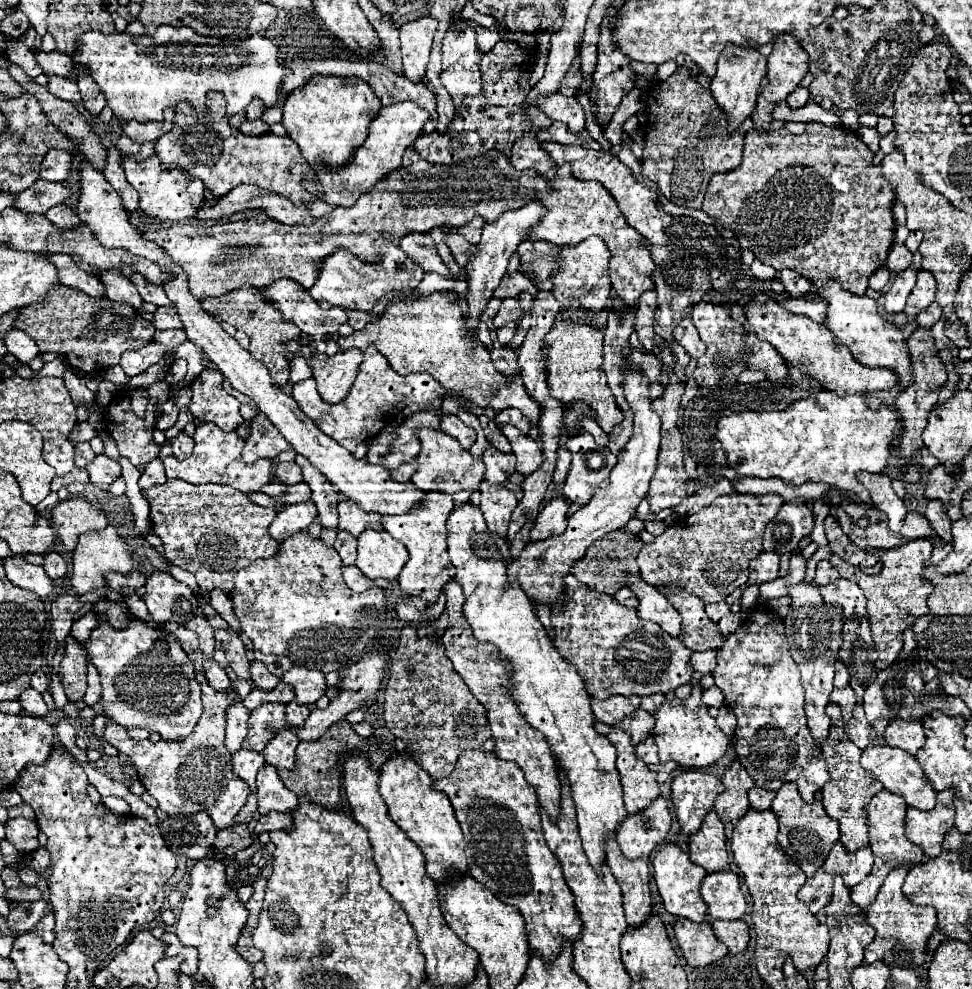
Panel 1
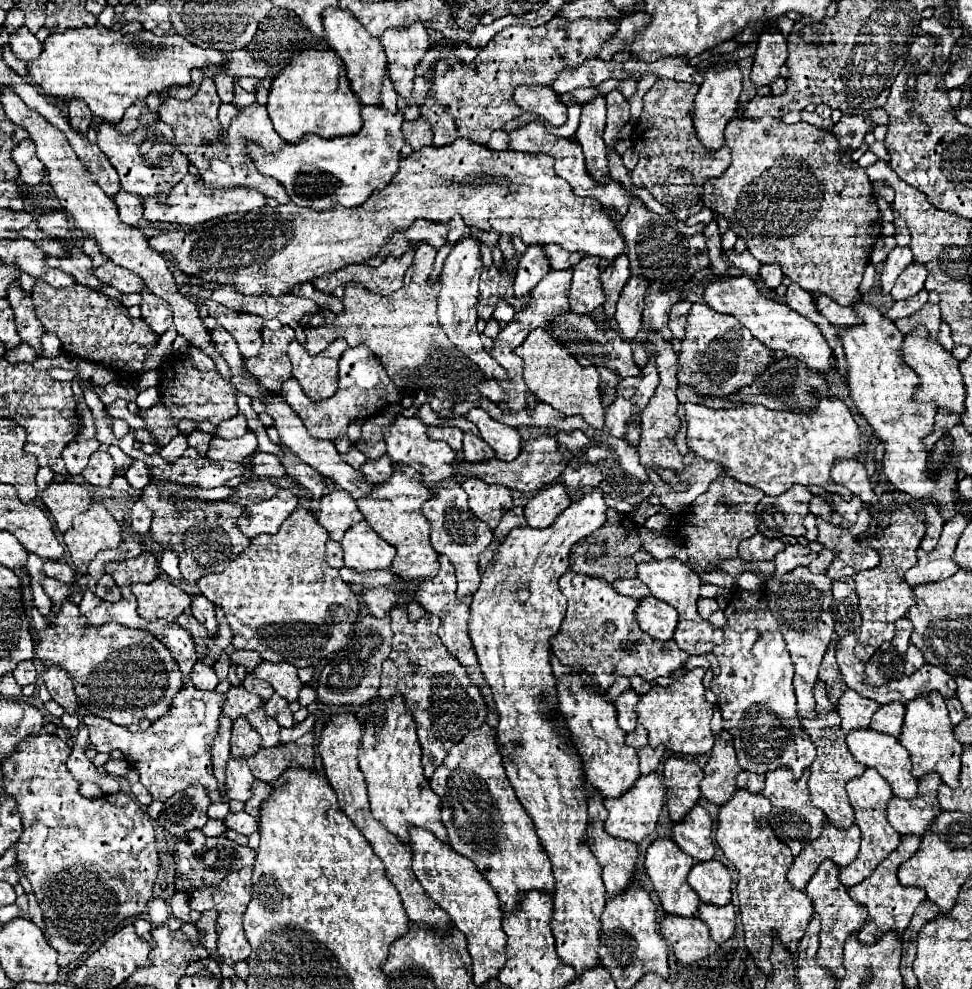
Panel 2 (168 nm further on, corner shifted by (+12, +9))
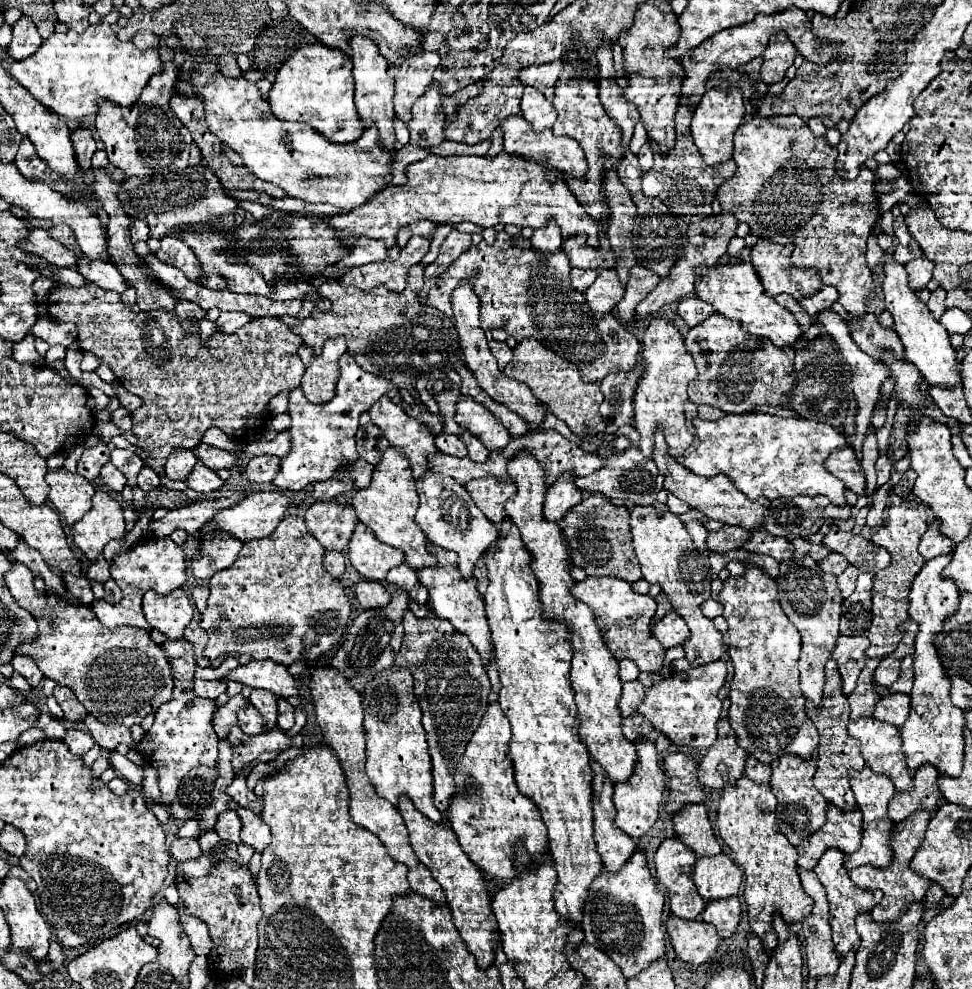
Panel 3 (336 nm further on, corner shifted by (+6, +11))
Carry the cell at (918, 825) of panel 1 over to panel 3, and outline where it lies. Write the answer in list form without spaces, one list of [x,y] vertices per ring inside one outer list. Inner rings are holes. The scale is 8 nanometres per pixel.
[[[921,765],[915,771],[913,791],[895,793],[893,799],[889,801],[889,819],[893,823],[899,823],[917,811],[935,813],[939,803],[943,801],[943,793],[937,785],[937,779],[939,771],[933,765]]]

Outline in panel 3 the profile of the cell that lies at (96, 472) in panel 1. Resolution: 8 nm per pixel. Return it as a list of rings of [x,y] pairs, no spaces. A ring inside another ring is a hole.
[[[113,463],[103,465],[99,477],[101,477],[101,479],[105,481],[105,485],[109,485],[109,489],[113,489],[113,491],[123,491],[123,487],[125,487],[125,483],[127,483],[125,475],[123,475]]]

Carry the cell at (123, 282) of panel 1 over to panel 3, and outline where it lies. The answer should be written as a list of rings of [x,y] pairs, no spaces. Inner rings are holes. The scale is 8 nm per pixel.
[[[31,227],[29,233],[29,243],[19,245],[21,249],[25,249],[27,253],[39,255],[43,257],[49,264],[61,265],[61,268],[77,268],[77,255],[75,251],[67,249],[65,245],[61,245],[59,241],[55,241],[53,237],[49,237],[49,233],[45,229],[39,227]],[[65,257],[65,259],[63,259]]]

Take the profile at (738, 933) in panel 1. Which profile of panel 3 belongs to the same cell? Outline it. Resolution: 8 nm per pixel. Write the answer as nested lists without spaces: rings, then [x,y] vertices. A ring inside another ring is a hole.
[[[737,897],[715,899],[715,901],[707,903],[705,911],[701,913],[701,919],[705,923],[715,925],[719,937],[727,939],[727,937],[731,937],[735,933],[735,929],[739,925],[739,913],[741,913],[741,907],[739,907]]]

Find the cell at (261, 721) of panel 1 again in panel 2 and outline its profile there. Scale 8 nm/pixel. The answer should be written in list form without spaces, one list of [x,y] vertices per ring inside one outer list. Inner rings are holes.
[[[247,719],[233,721],[233,737],[231,737],[231,757],[251,757],[259,751],[261,739],[251,727],[247,727]]]

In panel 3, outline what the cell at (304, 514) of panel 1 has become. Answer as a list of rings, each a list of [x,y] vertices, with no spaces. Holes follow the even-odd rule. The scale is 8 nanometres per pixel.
[[[259,491],[259,493],[253,493],[249,497],[245,497],[241,503],[237,503],[235,507],[229,507],[229,509],[223,509],[219,511],[205,527],[203,531],[209,533],[213,529],[223,529],[227,533],[231,533],[233,537],[241,539],[241,541],[249,541],[249,539],[263,539],[267,537],[269,533],[273,533],[273,529],[279,525],[279,521],[289,513],[291,509],[291,495],[283,493],[283,491]]]

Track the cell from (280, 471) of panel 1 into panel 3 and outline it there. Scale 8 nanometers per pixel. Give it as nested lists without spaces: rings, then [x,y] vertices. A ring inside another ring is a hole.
[[[261,455],[261,457],[253,457],[247,467],[245,467],[245,473],[251,481],[255,483],[269,483],[273,481],[273,477],[277,475],[277,469],[279,469],[279,457],[275,455]]]

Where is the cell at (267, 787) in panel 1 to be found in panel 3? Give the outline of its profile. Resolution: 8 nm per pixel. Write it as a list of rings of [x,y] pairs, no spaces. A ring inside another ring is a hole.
[[[239,807],[237,815],[241,817],[241,823],[243,823],[241,841],[245,845],[251,845],[255,851],[263,851],[265,845],[269,845],[269,841],[271,841],[269,825],[265,825],[265,821],[261,821],[259,813],[245,809],[245,807]]]

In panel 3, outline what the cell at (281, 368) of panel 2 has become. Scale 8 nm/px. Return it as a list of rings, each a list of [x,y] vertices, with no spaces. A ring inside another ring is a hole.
[[[89,283],[87,287],[63,285],[63,291],[53,289],[53,293],[49,295],[47,313],[55,321],[75,321],[79,333],[77,343],[81,351],[97,355],[105,365],[111,367],[111,371],[129,393],[143,399],[142,406],[131,413],[133,433],[139,437],[137,447],[151,453],[145,465],[149,465],[157,473],[163,473],[165,459],[173,449],[199,445],[201,433],[209,427],[219,427],[233,439],[251,437],[257,429],[261,429],[261,421],[267,417],[269,399],[281,391],[299,387],[299,381],[303,377],[303,363],[297,355],[297,347],[303,343],[303,339],[275,317],[255,317],[231,335],[217,331],[211,337],[209,345],[203,345],[199,333],[183,335],[175,313],[167,313],[163,309],[133,311],[131,307],[123,305],[121,295],[105,291],[93,283]]]

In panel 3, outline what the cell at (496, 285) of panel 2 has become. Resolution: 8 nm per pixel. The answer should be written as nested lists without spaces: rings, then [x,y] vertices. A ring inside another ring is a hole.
[[[501,231],[501,233],[497,233],[497,241],[493,245],[487,245],[487,243],[471,245],[467,253],[463,253],[459,259],[455,259],[453,265],[441,275],[437,285],[431,287],[431,291],[427,293],[425,305],[437,307],[447,317],[451,317],[449,295],[459,281],[469,279],[471,287],[475,289],[475,293],[481,299],[481,327],[483,329],[501,327],[507,331],[507,335],[515,337],[517,343],[521,343],[527,337],[535,337],[537,341],[547,345],[551,351],[561,355],[563,359],[575,363],[579,367],[583,381],[601,381],[609,373],[631,371],[639,359],[641,343],[635,339],[635,335],[625,331],[625,327],[613,315],[611,315],[611,321],[595,319],[593,313],[589,311],[589,307],[585,305],[585,295],[571,289],[569,271],[571,271],[569,257],[563,251],[559,251],[555,255],[541,255],[541,253],[533,251],[529,241],[523,239],[521,235],[509,237],[505,231]],[[511,255],[527,255],[527,265],[517,261],[517,257],[511,257]]]

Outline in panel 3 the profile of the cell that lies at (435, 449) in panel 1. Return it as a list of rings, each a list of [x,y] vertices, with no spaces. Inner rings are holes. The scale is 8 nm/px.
[[[381,397],[369,409],[369,415],[371,421],[383,431],[387,441],[393,447],[401,447],[407,453],[413,477],[415,479],[423,477],[429,471],[429,455],[437,453],[431,429],[425,423],[409,417],[389,397]]]

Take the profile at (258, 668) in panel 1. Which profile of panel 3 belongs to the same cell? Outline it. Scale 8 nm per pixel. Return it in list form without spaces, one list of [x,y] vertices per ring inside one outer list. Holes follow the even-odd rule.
[[[253,689],[253,693],[249,695],[249,701],[265,717],[267,729],[273,729],[277,725],[277,715],[279,715],[277,713],[277,697],[273,693],[269,693],[267,689]]]

